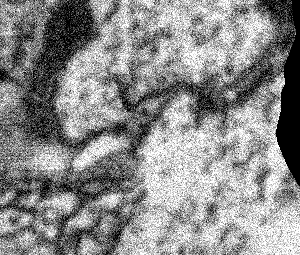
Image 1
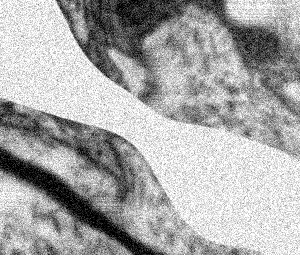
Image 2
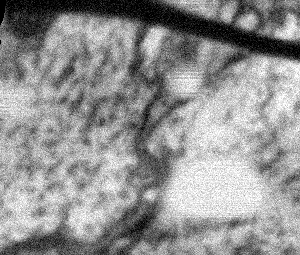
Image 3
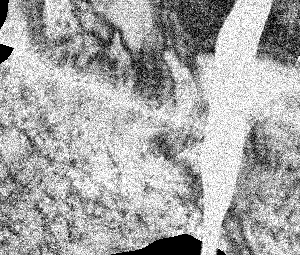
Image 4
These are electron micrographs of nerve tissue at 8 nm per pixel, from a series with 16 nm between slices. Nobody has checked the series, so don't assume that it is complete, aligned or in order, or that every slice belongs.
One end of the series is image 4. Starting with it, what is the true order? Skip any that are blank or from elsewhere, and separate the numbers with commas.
4, 2, 1, 3

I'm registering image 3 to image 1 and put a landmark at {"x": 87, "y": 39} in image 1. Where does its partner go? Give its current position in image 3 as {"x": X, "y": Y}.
{"x": 44, "y": 31}

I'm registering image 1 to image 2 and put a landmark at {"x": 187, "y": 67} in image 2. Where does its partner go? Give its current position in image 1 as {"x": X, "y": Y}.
{"x": 109, "y": 99}

